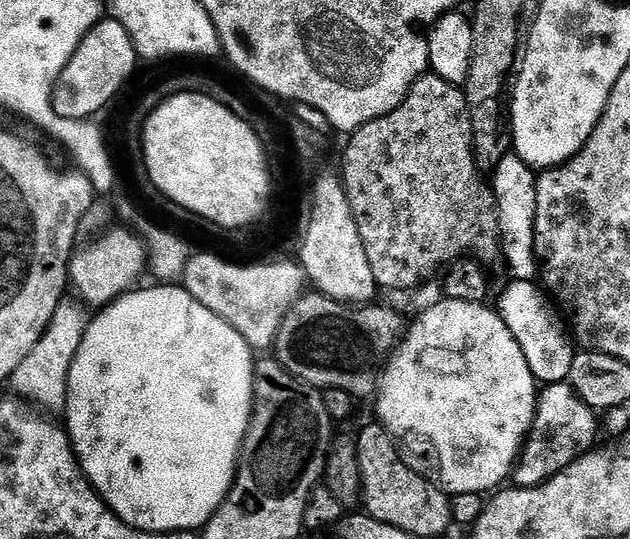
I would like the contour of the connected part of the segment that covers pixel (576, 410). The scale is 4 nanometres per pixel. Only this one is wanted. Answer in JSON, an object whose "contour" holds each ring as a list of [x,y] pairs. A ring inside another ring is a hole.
{"contour":[[[568,381],[548,383],[538,393],[533,425],[529,427],[519,461],[511,475],[512,485],[517,488],[542,486],[545,479],[552,478],[558,470],[568,466],[582,448],[596,443],[593,441],[597,438],[597,418],[598,415],[575,393]]]}

